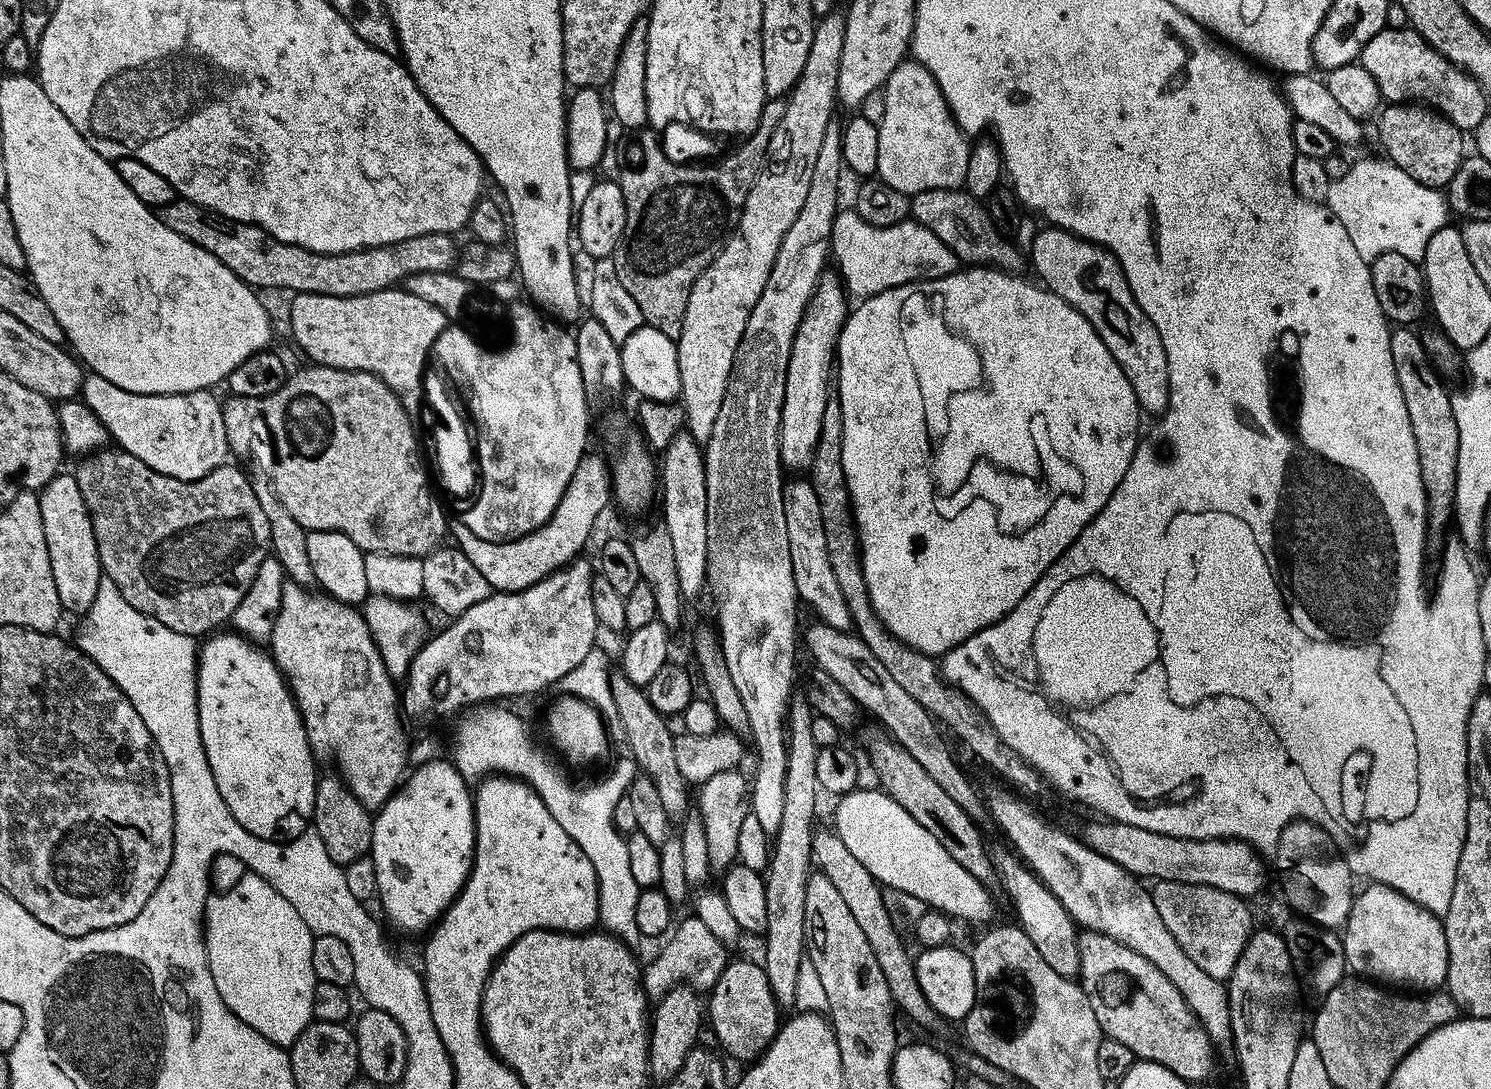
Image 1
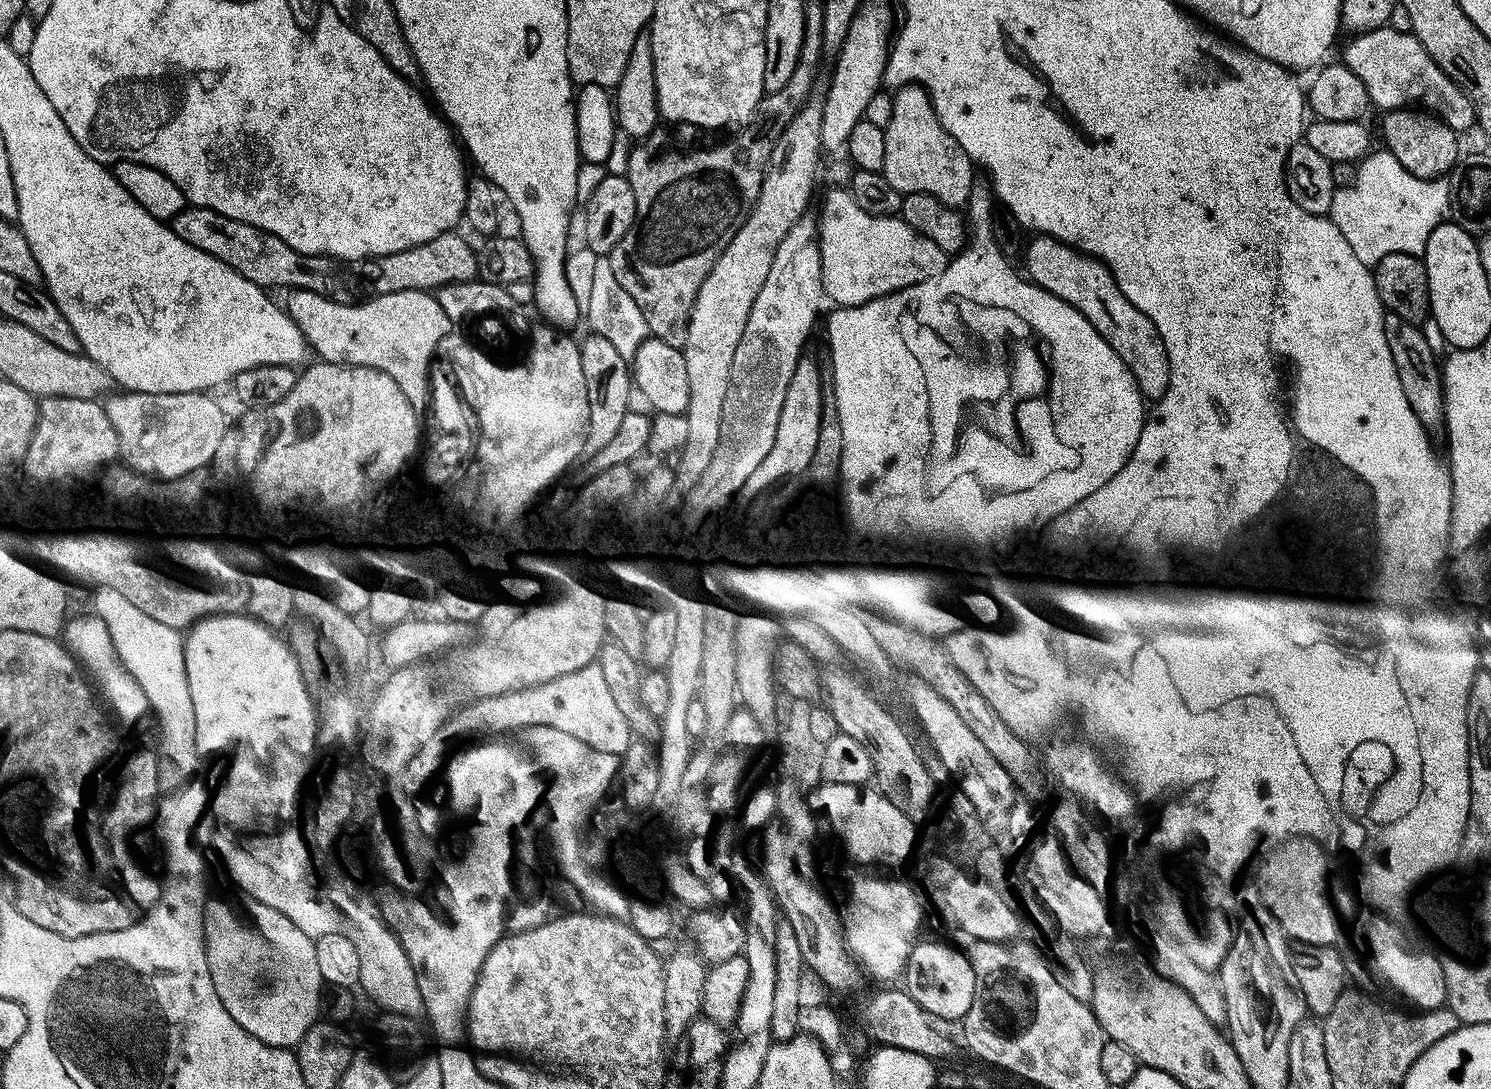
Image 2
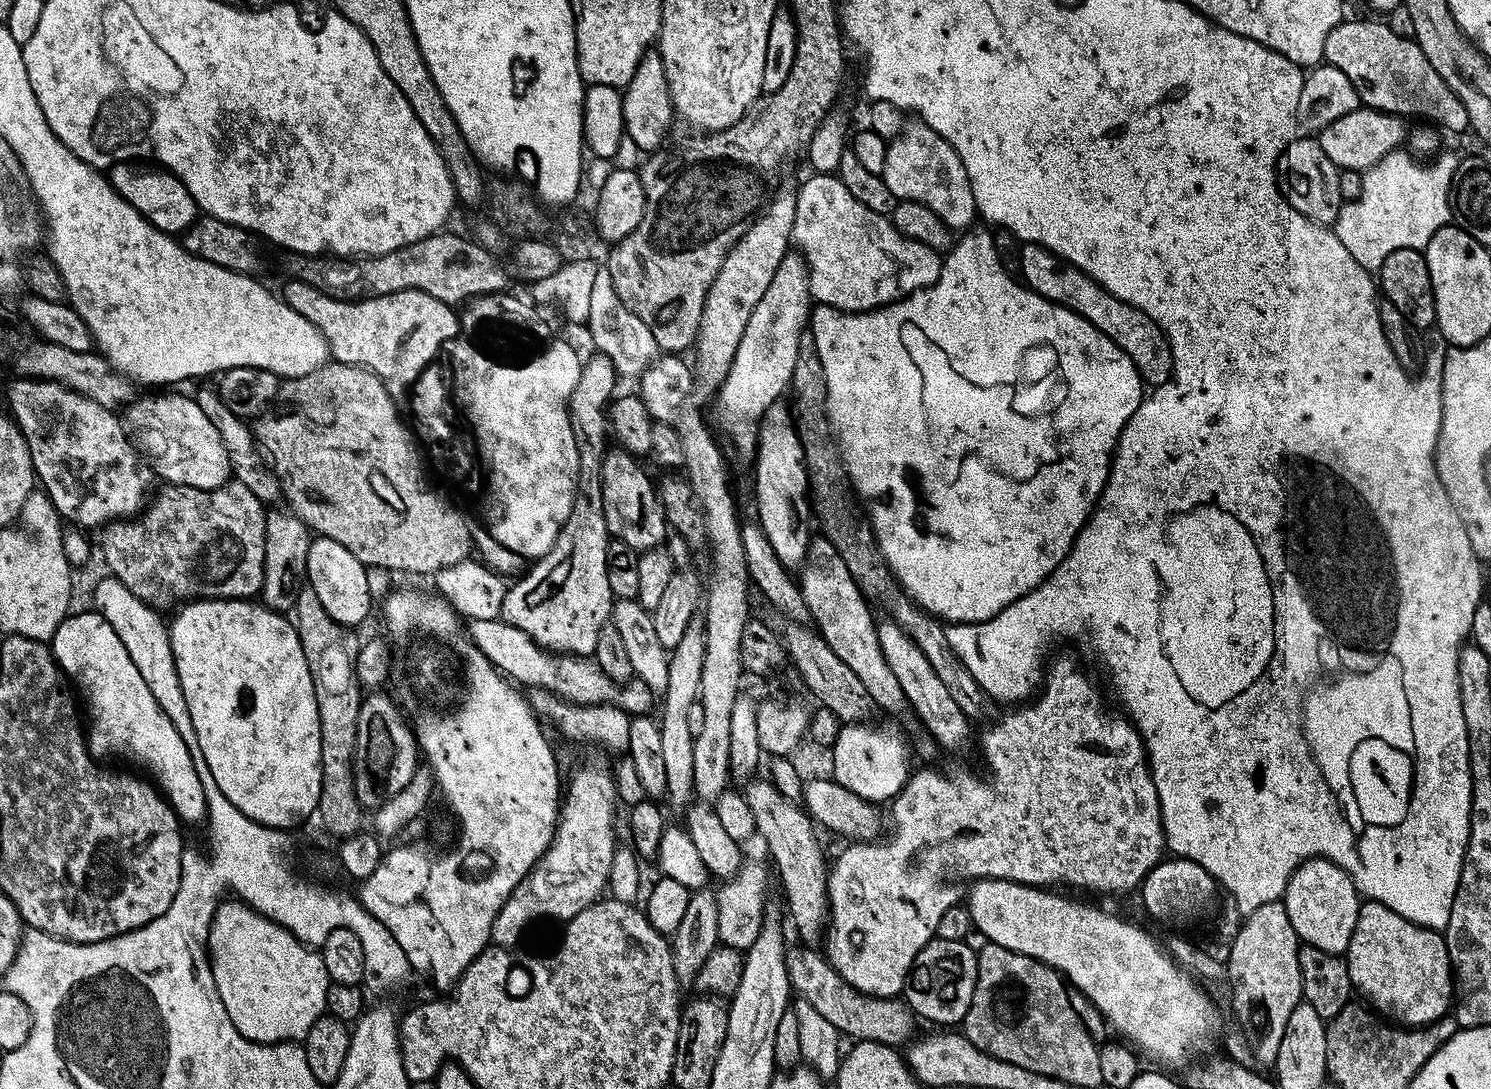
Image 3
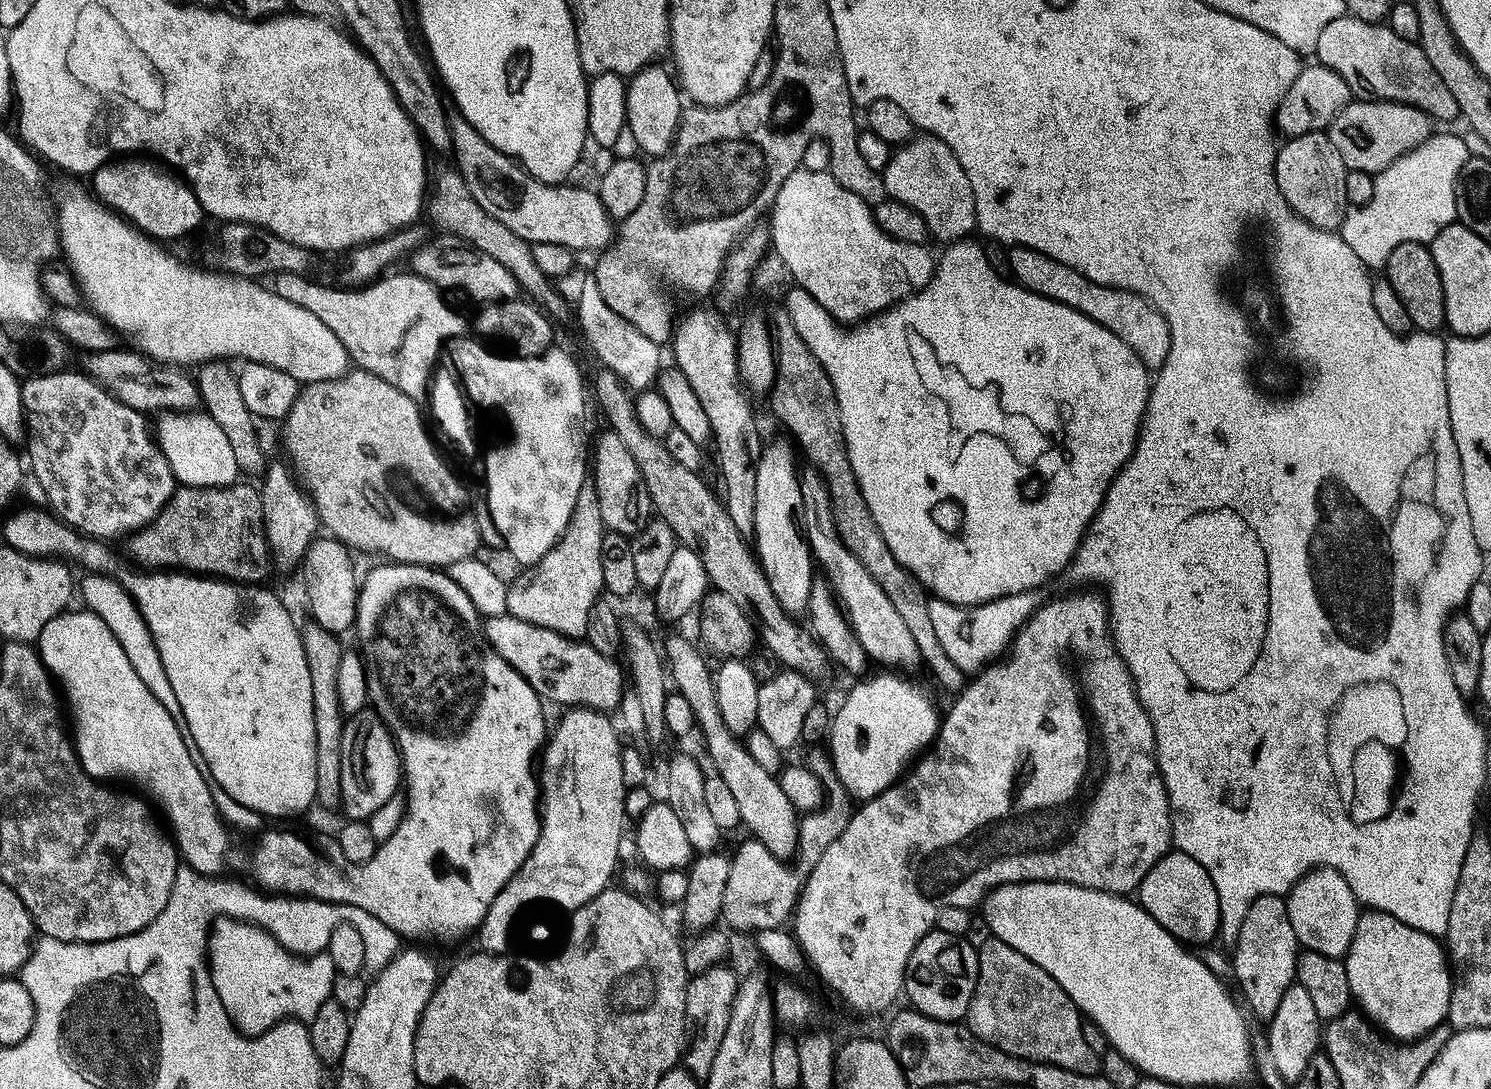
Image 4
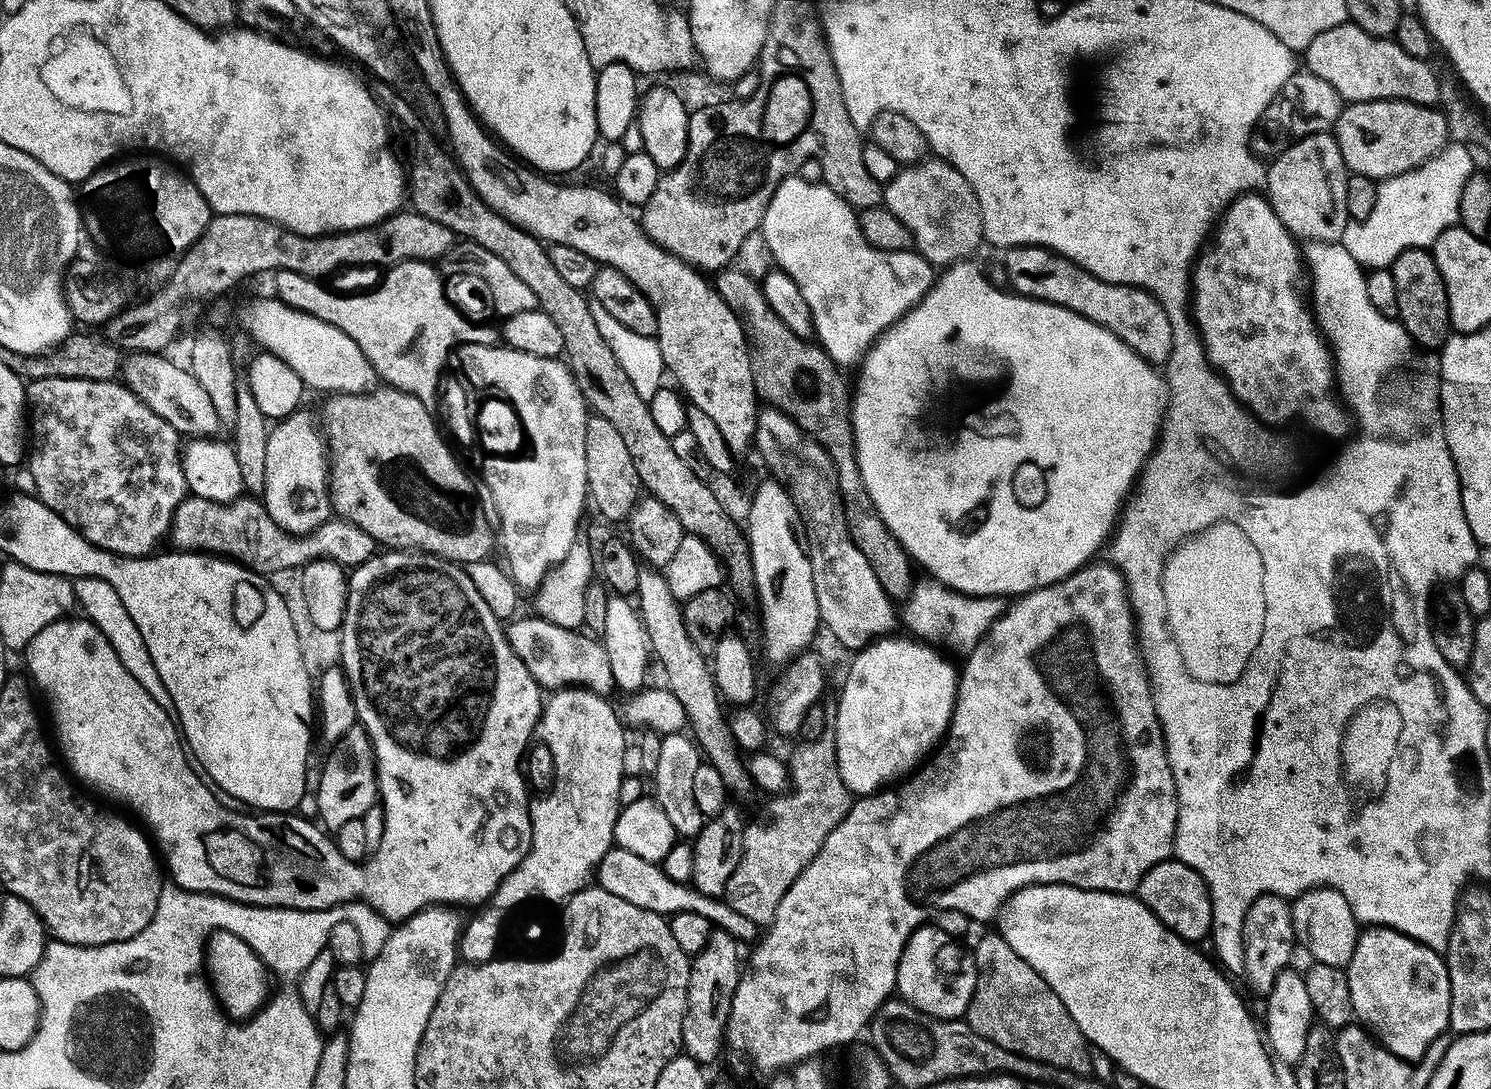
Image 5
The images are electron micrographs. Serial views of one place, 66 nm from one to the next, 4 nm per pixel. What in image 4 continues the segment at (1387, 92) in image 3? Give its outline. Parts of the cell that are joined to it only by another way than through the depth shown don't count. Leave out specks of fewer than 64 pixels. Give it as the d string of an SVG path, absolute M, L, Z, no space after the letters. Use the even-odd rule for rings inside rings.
M1342 15L1318 34L1314 56L1325 68L1337 72L1353 97L1361 101L1409 104L1436 122L1460 116L1454 94L1446 90L1446 82L1438 78L1438 70L1430 66L1430 58L1419 43L1404 41L1383 23L1368 24L1355 16Z

